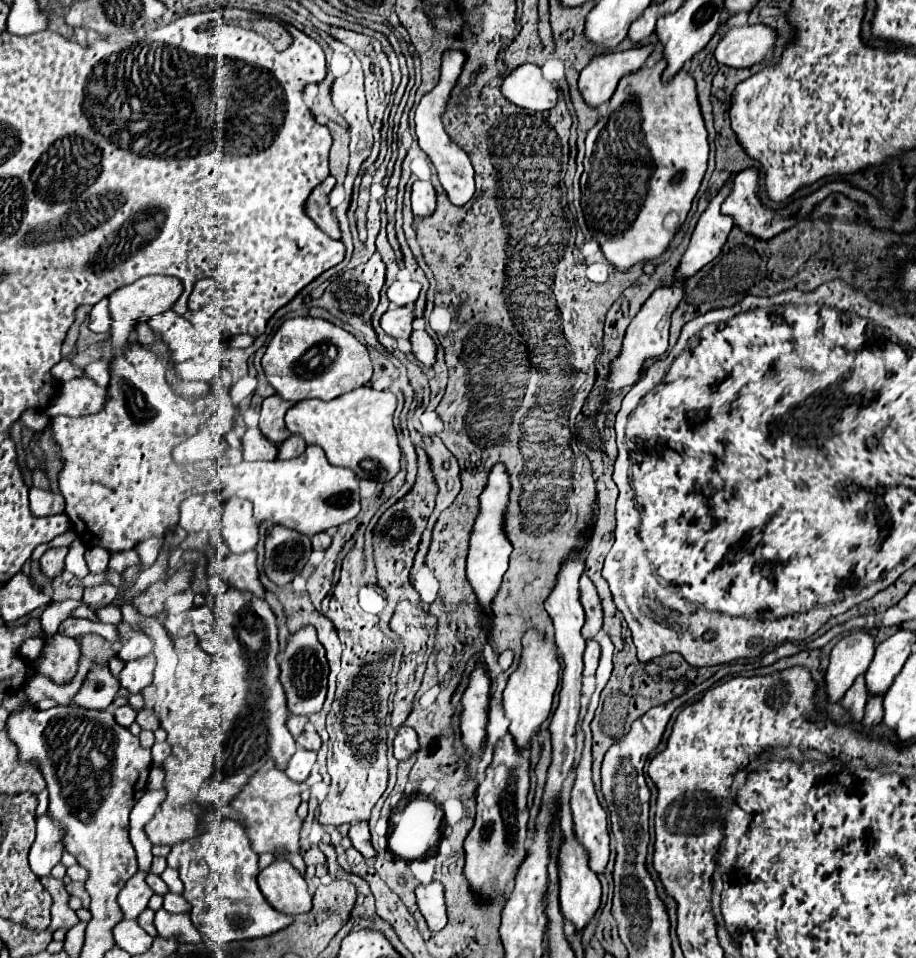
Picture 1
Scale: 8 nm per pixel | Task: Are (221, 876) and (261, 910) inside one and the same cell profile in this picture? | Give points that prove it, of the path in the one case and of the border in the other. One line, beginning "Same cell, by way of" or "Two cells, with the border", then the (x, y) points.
Same cell, by way of (239, 891)

